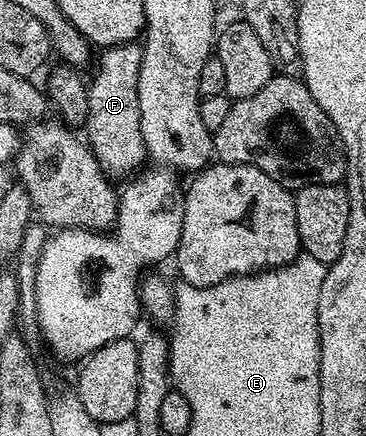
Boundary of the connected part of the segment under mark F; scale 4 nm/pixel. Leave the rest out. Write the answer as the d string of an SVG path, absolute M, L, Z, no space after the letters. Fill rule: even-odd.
M138 43L118 44L98 53L99 65L95 77L87 85L89 118L85 129L87 147L97 158L101 170L108 177L138 173L148 159L145 138L141 134L141 110L137 98L137 82L141 74L143 49ZM139 168L139 169L138 169ZM131 172L131 173L130 173Z

